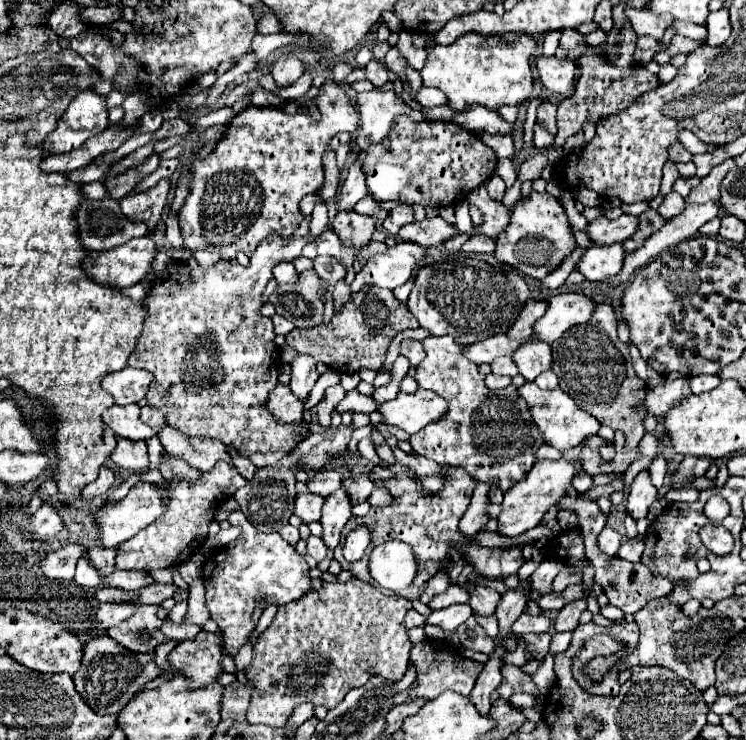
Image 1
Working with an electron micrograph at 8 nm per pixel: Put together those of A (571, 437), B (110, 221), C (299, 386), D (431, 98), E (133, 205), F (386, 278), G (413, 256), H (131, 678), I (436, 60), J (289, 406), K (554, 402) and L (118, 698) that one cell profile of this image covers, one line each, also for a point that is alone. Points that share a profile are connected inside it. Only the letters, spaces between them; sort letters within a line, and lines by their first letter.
A K
B
C
D
E
F G
H L
I
J

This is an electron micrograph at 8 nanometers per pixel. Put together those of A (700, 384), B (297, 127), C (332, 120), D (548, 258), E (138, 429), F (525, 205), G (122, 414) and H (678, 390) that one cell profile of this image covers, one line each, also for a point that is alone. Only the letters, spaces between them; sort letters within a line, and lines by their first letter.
A
B C
D F
E G
H

